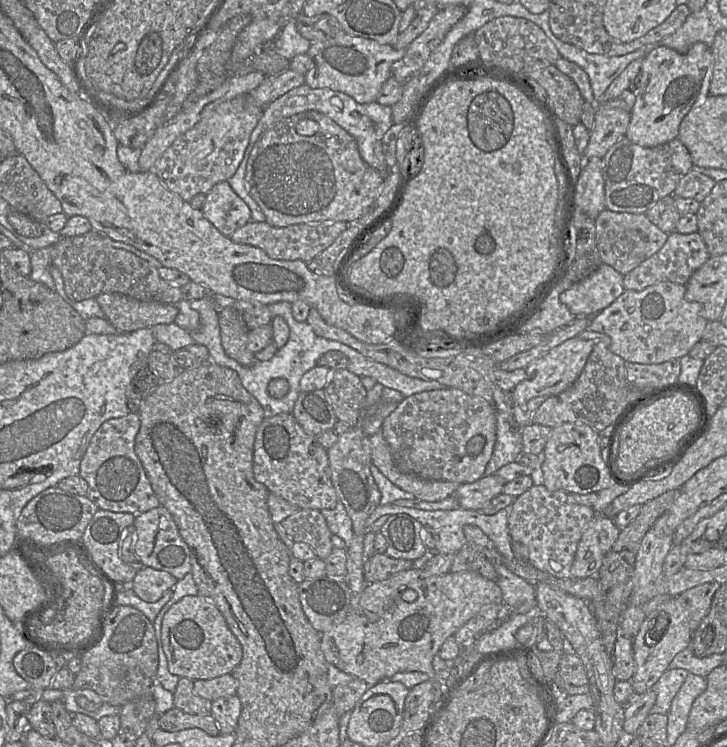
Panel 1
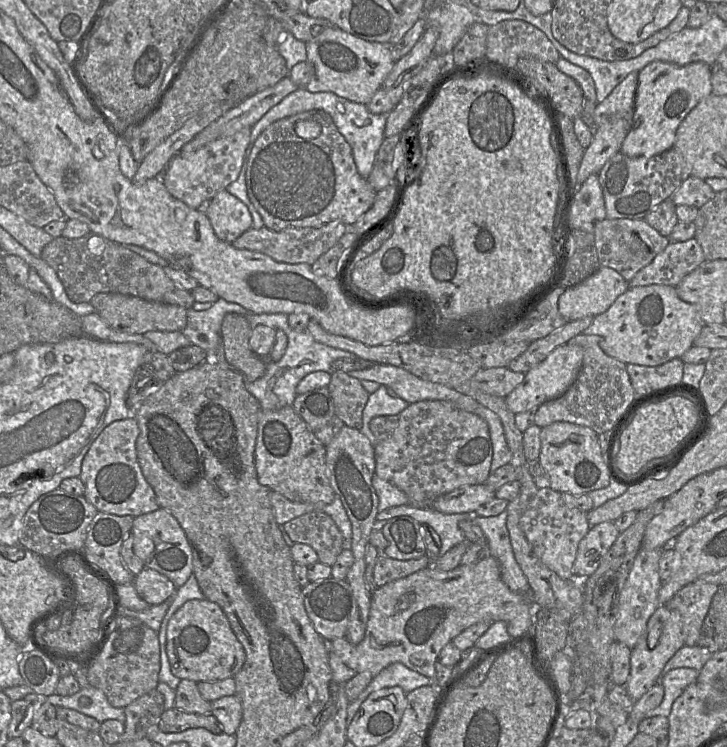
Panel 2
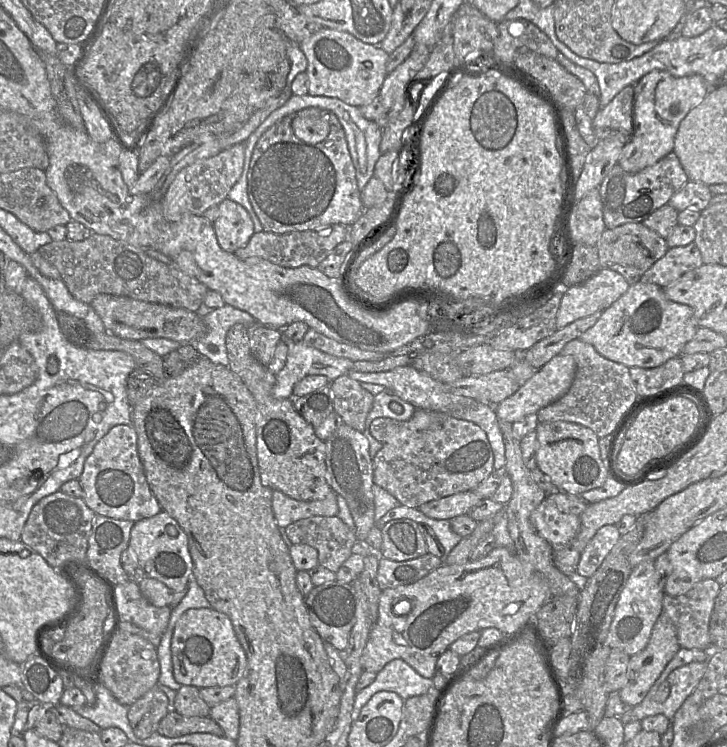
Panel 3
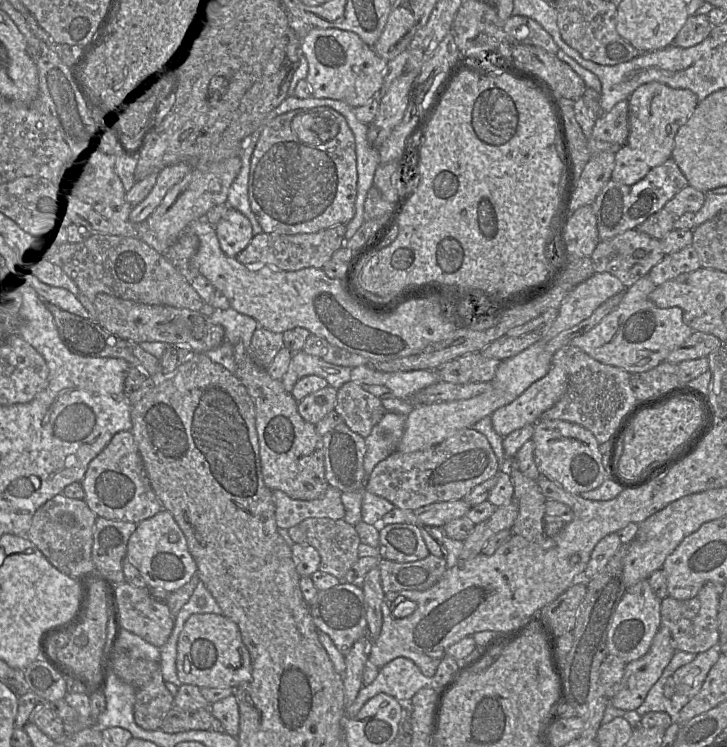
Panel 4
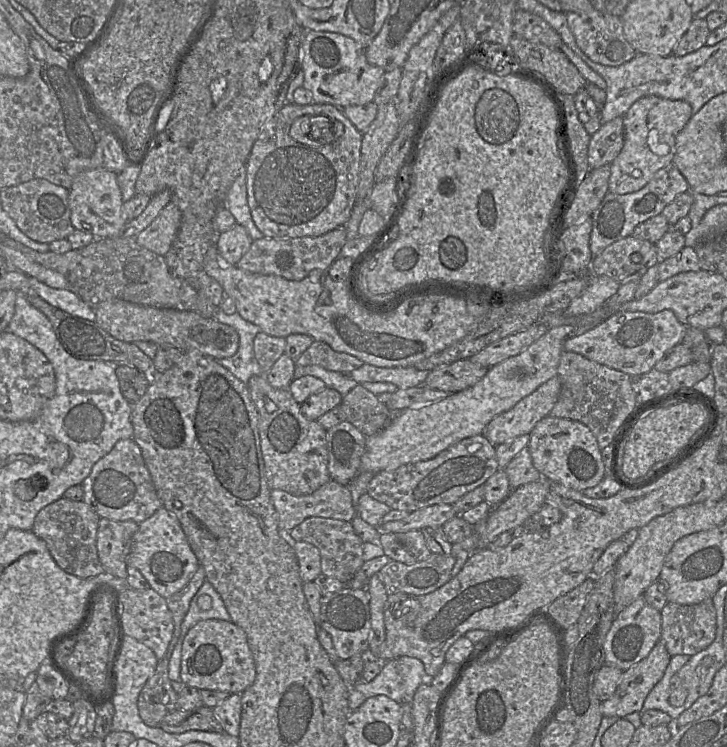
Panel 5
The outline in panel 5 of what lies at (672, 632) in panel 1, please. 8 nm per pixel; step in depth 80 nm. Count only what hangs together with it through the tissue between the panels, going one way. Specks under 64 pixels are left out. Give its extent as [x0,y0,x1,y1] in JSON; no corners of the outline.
[601,639,671,718]

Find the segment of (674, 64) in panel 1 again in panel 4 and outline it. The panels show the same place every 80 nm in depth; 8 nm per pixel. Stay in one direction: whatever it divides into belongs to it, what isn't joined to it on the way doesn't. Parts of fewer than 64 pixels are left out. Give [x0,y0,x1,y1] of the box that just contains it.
[611,82,698,186]

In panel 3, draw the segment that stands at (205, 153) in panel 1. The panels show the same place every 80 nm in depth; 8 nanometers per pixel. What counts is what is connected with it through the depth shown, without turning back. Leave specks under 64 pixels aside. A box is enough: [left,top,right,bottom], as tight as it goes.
[161,143,245,221]

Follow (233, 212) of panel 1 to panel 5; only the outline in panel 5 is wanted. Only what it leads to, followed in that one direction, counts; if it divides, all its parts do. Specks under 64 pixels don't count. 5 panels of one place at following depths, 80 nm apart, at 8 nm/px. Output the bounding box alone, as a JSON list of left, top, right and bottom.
[216,223,252,266]

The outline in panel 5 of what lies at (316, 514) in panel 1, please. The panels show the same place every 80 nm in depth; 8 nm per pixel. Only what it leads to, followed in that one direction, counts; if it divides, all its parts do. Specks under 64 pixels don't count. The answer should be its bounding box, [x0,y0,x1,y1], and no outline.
[289,516,365,583]

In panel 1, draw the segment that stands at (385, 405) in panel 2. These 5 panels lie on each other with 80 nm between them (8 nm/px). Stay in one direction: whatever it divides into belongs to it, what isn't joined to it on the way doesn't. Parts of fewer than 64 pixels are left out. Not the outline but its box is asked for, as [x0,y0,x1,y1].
[357,383,397,437]

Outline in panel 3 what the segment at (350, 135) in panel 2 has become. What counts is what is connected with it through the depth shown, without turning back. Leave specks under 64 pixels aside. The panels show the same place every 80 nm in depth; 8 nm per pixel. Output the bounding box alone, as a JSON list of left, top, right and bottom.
[228,94,382,232]

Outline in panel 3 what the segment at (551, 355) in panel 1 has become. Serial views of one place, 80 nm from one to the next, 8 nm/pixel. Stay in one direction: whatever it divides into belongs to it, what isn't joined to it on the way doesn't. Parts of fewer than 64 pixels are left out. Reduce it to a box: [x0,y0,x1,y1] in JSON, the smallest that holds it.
[494,354,576,423]

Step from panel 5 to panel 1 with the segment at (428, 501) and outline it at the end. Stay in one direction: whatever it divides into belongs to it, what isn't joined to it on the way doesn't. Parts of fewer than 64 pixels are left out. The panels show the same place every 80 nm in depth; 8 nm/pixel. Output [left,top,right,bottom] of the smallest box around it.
[381,387,496,483]

